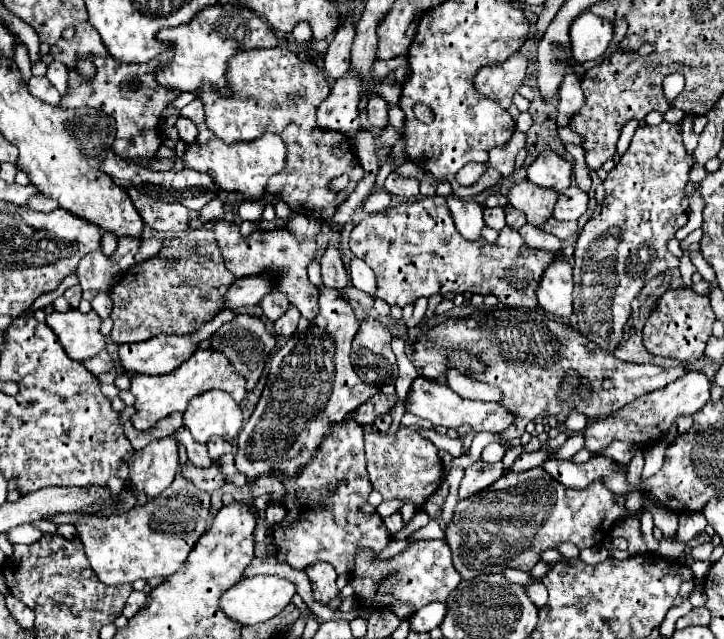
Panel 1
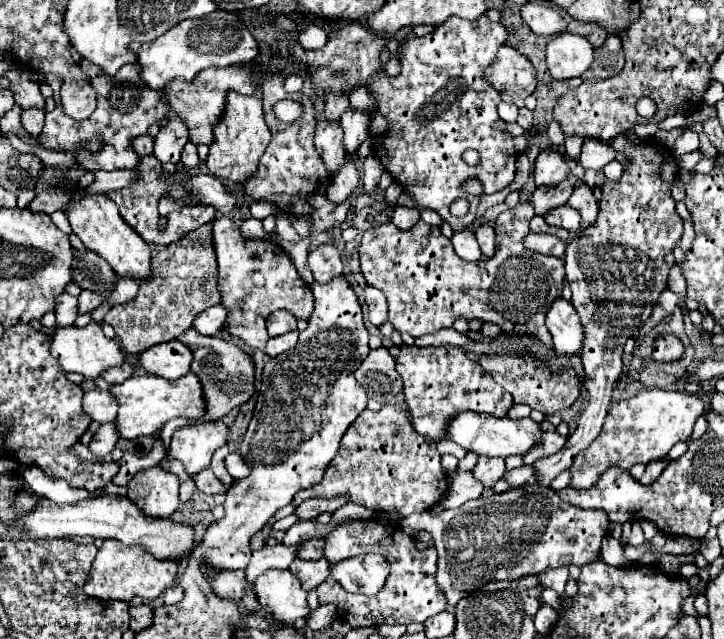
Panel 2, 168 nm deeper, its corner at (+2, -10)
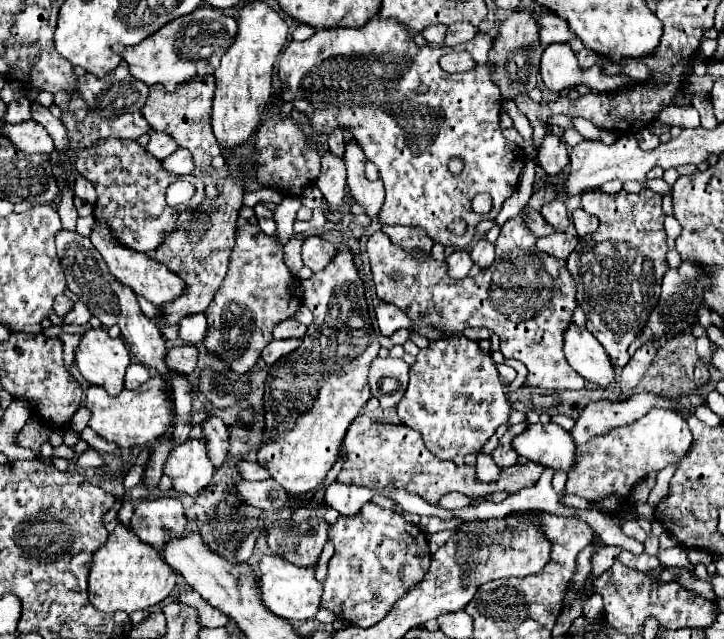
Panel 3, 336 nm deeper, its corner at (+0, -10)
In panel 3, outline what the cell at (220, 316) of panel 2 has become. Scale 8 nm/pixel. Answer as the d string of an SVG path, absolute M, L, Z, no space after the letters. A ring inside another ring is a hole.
M191 314L181 318L179 322L179 338L185 344L197 344L205 338L207 332L207 318L205 314Z

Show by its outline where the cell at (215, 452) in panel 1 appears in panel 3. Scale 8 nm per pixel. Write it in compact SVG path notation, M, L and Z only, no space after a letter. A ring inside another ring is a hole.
M243 460L237 464L237 470L245 480L269 480L269 472L263 466L259 466L257 462Z

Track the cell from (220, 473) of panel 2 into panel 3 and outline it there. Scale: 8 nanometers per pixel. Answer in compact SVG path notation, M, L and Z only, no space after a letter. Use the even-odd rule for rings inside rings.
M209 414L209 418L203 422L203 440L207 444L207 456L211 458L213 466L219 468L225 462L227 448L229 448L227 428L221 418Z

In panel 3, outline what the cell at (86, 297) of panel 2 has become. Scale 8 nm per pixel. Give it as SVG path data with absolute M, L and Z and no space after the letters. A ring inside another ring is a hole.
M77 302L77 304L71 308L71 312L65 314L61 320L63 320L63 324L77 324L77 326L83 326L83 324L89 322L89 318L91 318L91 312L85 308L83 302Z

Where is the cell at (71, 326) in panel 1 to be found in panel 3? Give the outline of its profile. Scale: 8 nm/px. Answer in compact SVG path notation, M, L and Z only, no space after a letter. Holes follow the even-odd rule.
M91 328L81 336L81 344L75 350L75 362L89 384L105 388L109 396L117 396L123 390L131 356L121 338L113 340L101 328Z

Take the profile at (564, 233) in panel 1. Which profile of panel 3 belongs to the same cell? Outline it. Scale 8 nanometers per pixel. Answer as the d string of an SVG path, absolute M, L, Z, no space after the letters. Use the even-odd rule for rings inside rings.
M529 210L527 214L523 214L525 216L525 222L527 222L527 228L531 230L531 234L533 236L549 236L549 234L553 234L555 230L547 224L547 222L543 222L543 216L539 214L539 212L535 212L535 210Z

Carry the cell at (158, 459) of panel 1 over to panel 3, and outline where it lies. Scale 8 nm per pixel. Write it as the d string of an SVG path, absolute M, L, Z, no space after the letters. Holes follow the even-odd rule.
M157 498L139 504L129 524L145 544L161 552L169 538L179 538L185 532L187 518L177 498Z

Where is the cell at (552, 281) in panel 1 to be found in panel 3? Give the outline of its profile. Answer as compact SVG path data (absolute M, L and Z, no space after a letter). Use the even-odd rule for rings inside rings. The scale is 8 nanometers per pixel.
M575 324L565 332L565 358L569 366L595 388L607 388L615 378L615 368L595 336Z

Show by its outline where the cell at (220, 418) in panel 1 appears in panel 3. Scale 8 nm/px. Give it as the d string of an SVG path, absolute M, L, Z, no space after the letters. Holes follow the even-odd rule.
M187 440L175 446L167 458L165 474L173 480L173 490L181 494L197 494L213 480L213 464L207 456L203 440Z

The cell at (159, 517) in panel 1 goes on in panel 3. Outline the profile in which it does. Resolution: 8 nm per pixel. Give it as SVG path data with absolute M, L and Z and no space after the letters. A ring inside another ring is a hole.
M117 526L107 542L95 552L91 572L89 572L89 602L99 612L117 612L123 610L127 614L135 610L145 610L153 604L163 602L171 596L175 588L177 576L151 546L145 546L129 528Z

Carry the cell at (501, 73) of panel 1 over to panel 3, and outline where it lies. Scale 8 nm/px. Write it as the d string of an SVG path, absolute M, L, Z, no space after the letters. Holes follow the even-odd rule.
M515 10L507 20L501 22L497 38L493 38L493 48L489 50L491 60L491 78L499 86L503 100L513 100L521 92L529 92L537 84L539 60L543 54L543 44L539 38L537 18L531 10Z

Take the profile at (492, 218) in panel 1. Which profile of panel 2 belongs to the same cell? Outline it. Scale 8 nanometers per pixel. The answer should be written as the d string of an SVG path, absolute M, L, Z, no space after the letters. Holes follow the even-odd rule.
M483 224L475 230L475 236L477 236L477 242L481 246L481 252L483 256L493 256L493 250L495 250L495 230L489 226L489 224Z

